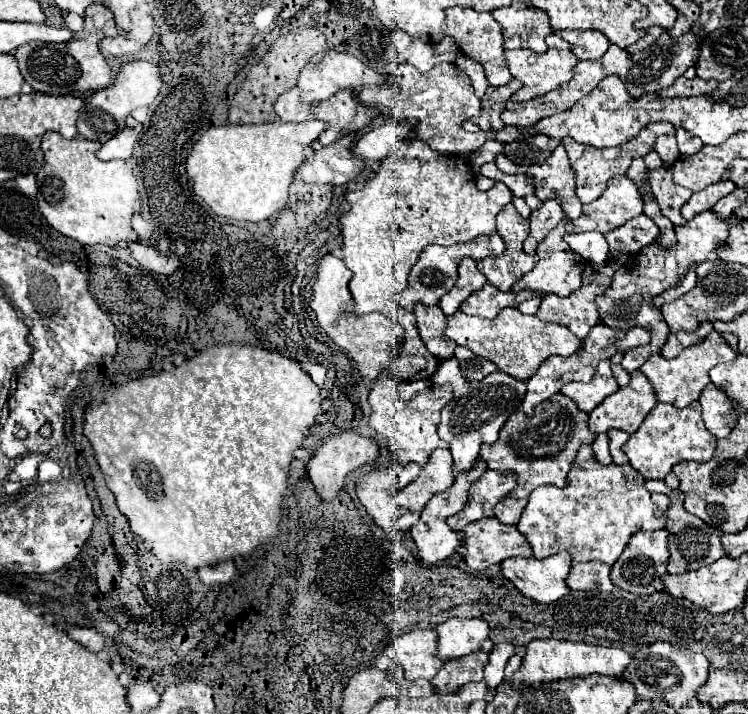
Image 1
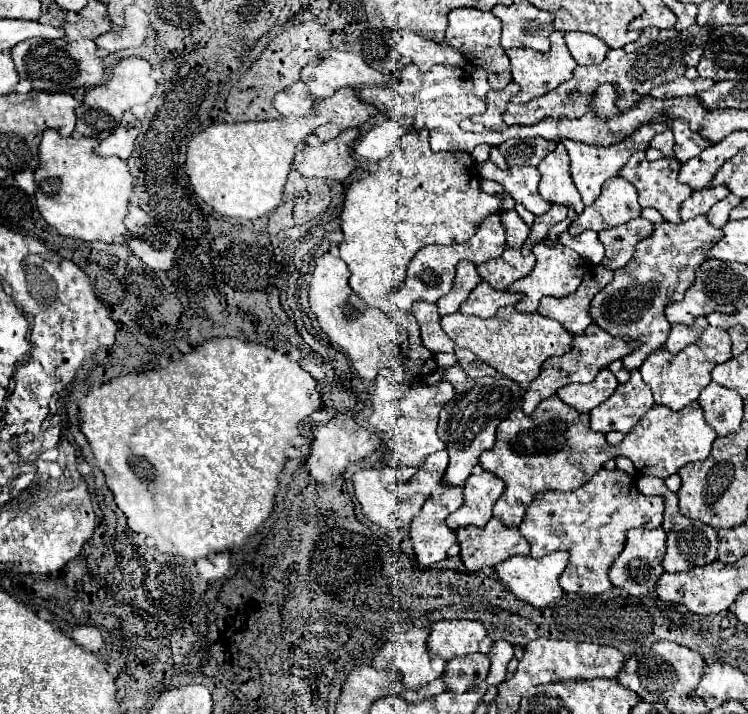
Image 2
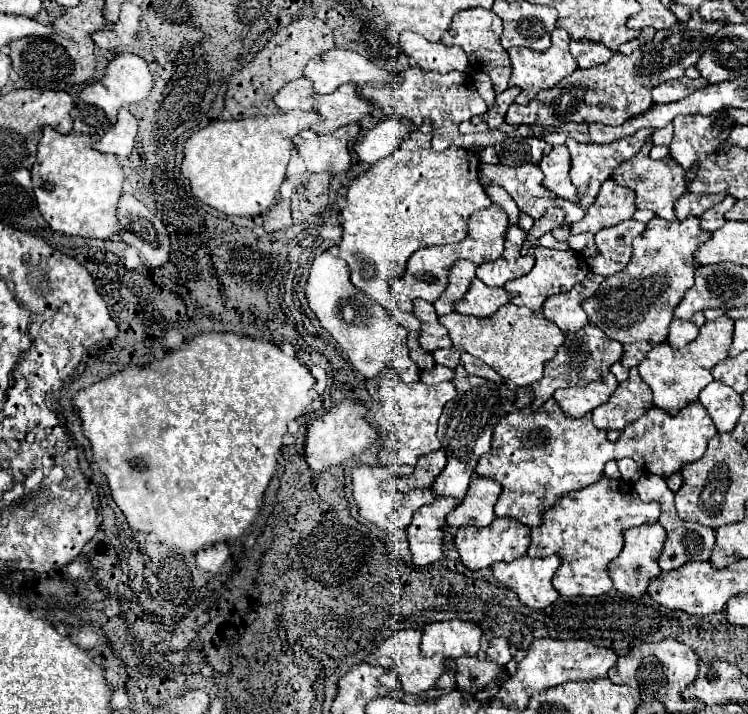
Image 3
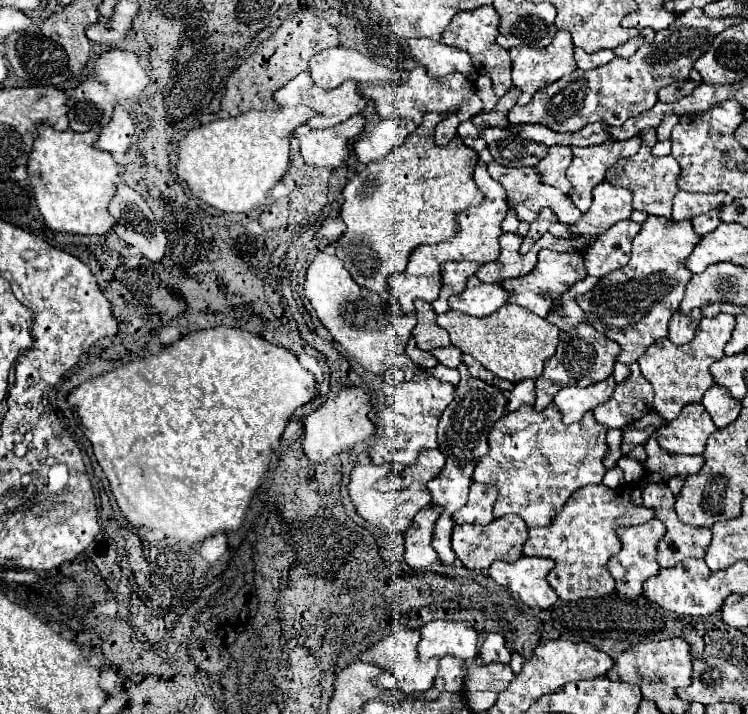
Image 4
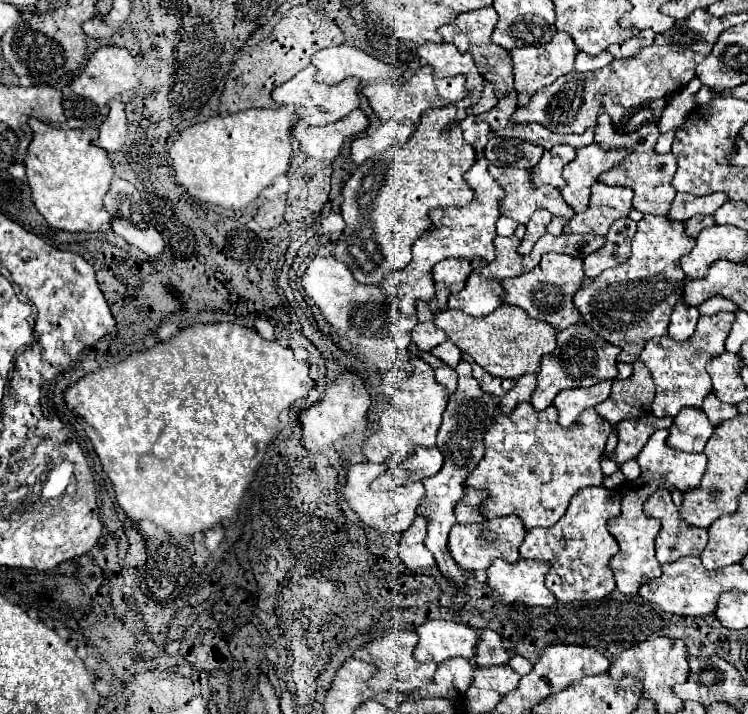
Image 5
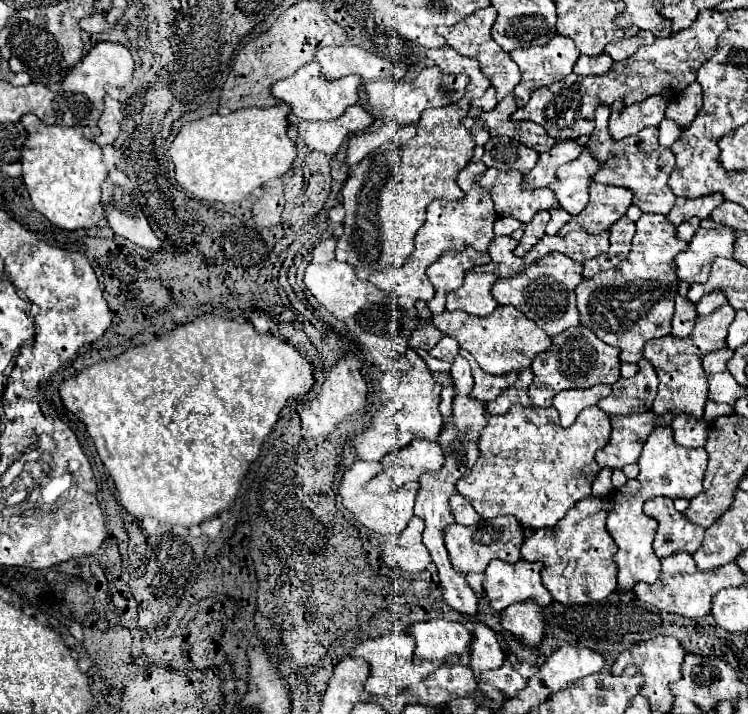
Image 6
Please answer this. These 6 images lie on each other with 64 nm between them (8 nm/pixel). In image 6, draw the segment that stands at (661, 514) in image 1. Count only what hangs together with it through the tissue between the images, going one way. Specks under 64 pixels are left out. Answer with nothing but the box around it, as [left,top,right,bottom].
[522,496,618,604]

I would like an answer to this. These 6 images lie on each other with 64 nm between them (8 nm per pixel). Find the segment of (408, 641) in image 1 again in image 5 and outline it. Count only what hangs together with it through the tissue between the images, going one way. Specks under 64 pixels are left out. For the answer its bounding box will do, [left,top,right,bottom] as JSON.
[354,630,436,694]

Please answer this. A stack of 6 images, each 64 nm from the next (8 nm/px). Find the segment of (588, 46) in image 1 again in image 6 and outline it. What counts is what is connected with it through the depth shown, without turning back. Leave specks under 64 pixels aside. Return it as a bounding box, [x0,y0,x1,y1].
[574,52,612,76]

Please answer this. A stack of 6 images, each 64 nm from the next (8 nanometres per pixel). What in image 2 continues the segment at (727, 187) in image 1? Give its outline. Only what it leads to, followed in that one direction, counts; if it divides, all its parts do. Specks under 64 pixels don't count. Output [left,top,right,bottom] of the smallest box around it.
[680,186,730,220]

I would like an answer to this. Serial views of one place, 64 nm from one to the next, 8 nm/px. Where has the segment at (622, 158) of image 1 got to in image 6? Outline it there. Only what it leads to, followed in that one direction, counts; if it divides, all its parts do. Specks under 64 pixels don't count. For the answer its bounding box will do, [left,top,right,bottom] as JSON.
[550,148,604,214]

